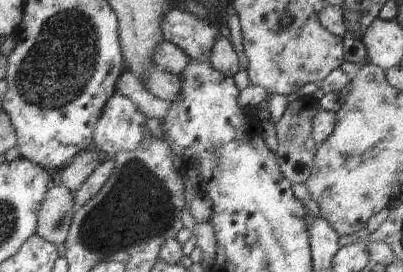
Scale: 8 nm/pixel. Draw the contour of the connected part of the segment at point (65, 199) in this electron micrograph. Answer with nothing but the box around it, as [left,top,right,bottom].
[37,181,75,246]

